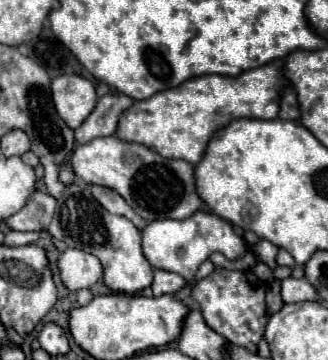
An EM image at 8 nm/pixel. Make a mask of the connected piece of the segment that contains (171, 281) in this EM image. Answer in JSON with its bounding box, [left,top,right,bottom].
[151,269,187,297]

